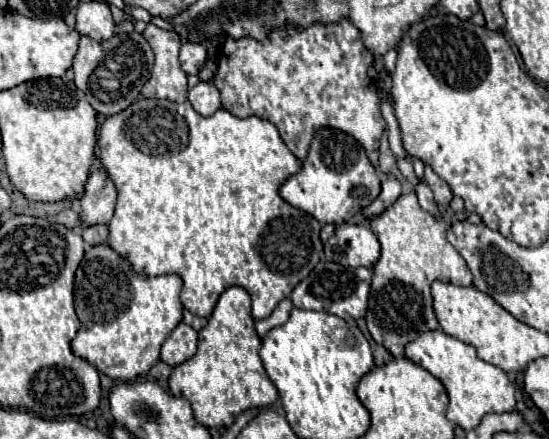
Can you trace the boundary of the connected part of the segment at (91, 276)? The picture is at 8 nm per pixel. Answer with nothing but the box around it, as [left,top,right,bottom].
[72,245,182,381]

